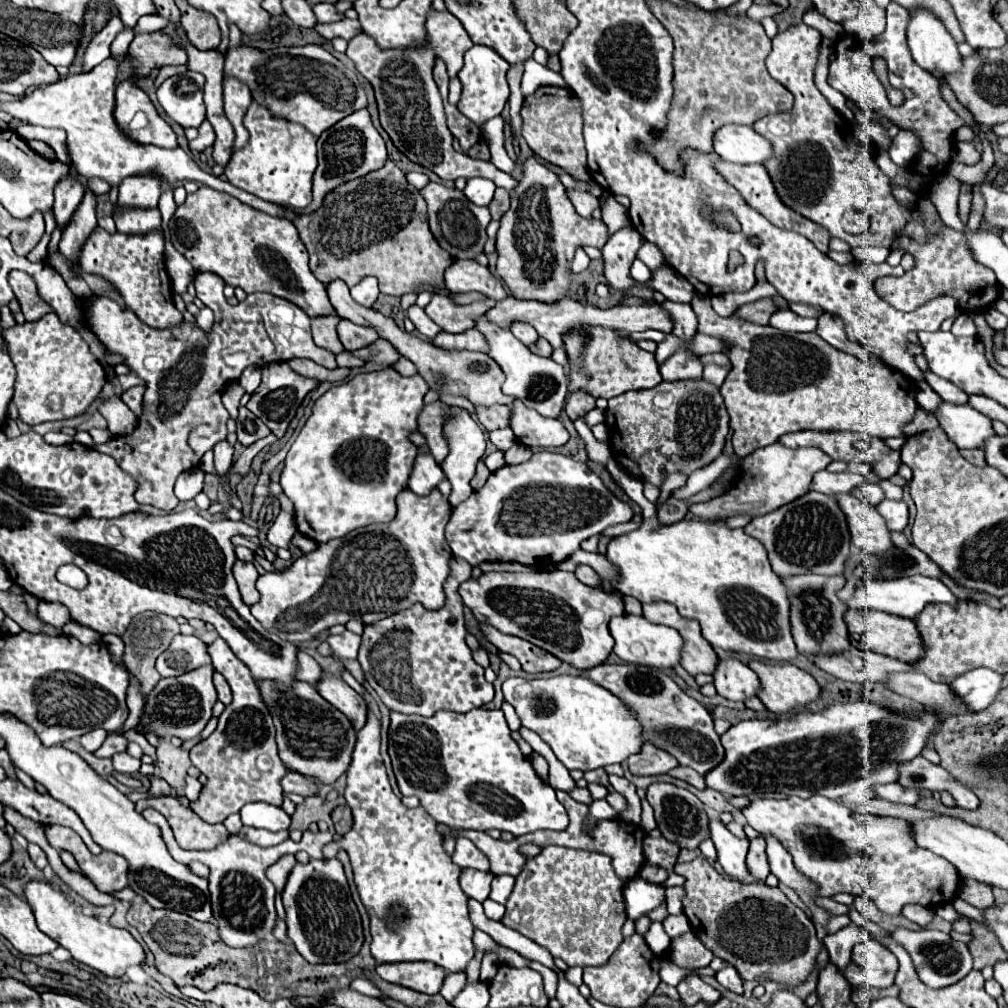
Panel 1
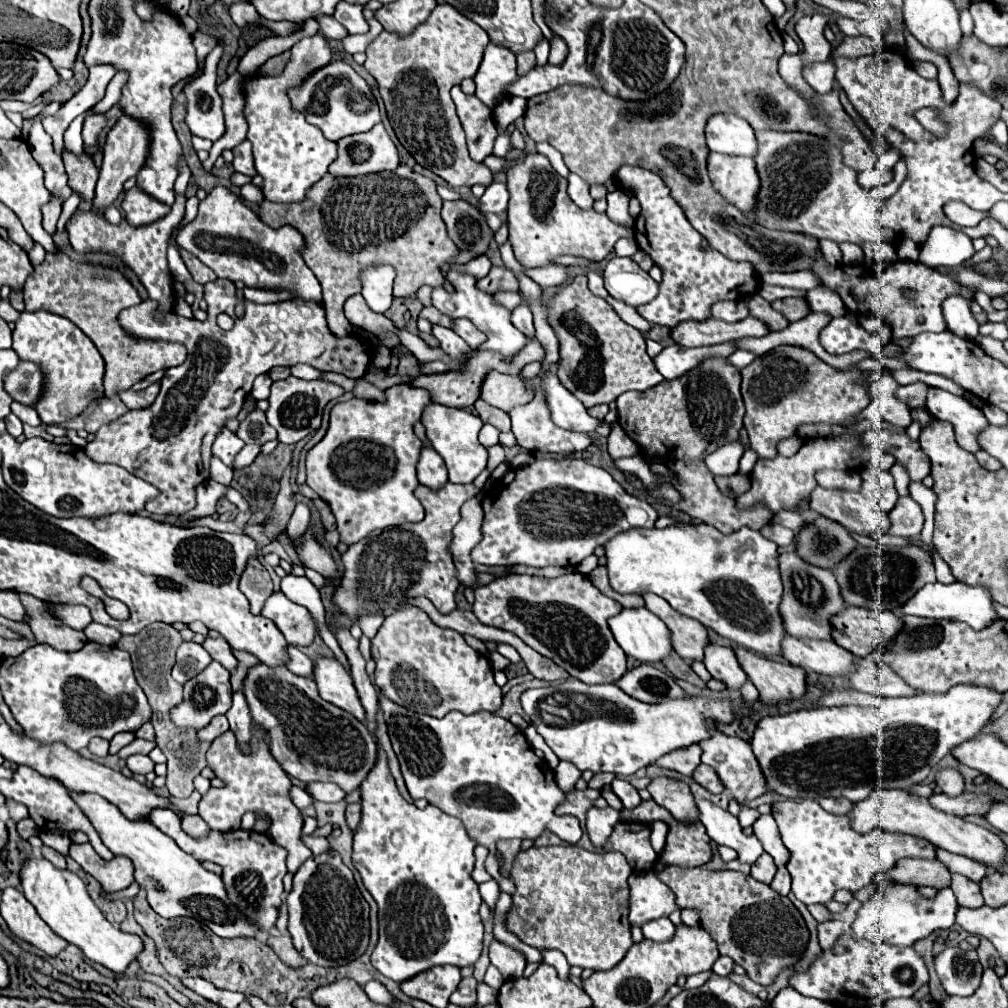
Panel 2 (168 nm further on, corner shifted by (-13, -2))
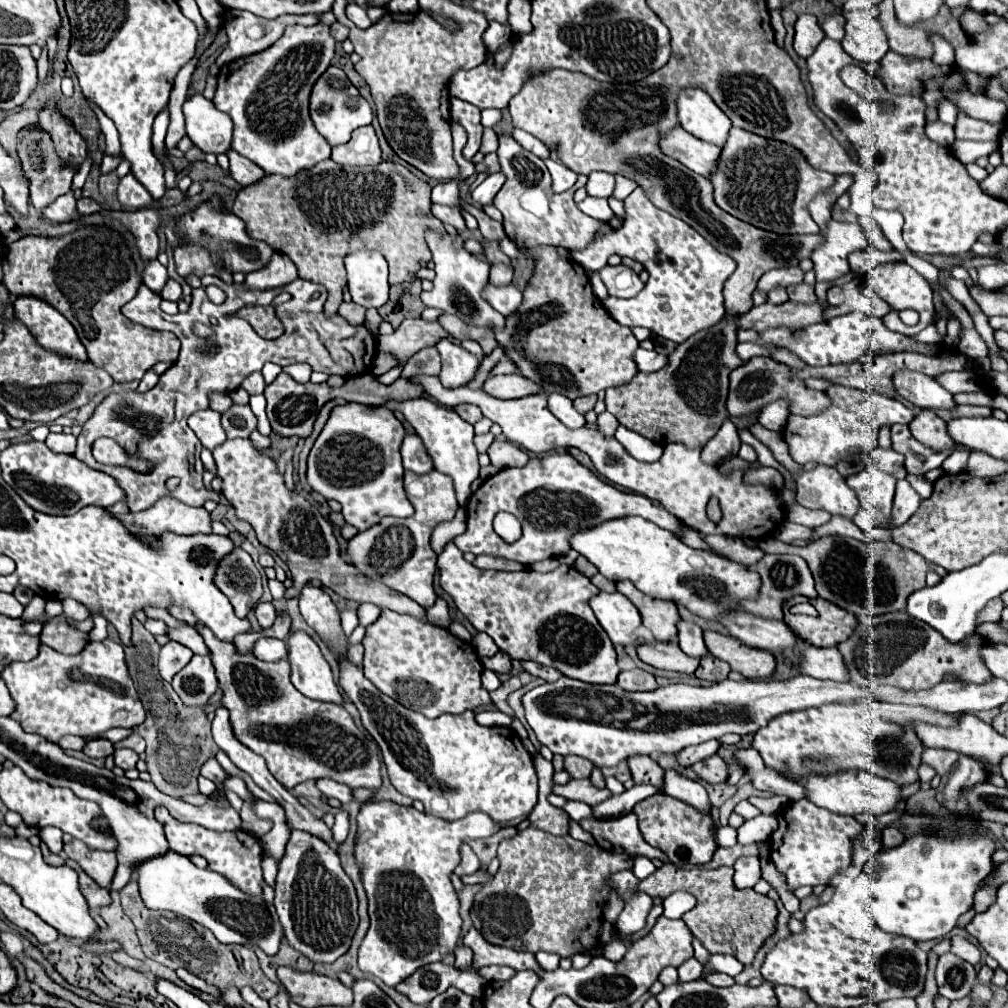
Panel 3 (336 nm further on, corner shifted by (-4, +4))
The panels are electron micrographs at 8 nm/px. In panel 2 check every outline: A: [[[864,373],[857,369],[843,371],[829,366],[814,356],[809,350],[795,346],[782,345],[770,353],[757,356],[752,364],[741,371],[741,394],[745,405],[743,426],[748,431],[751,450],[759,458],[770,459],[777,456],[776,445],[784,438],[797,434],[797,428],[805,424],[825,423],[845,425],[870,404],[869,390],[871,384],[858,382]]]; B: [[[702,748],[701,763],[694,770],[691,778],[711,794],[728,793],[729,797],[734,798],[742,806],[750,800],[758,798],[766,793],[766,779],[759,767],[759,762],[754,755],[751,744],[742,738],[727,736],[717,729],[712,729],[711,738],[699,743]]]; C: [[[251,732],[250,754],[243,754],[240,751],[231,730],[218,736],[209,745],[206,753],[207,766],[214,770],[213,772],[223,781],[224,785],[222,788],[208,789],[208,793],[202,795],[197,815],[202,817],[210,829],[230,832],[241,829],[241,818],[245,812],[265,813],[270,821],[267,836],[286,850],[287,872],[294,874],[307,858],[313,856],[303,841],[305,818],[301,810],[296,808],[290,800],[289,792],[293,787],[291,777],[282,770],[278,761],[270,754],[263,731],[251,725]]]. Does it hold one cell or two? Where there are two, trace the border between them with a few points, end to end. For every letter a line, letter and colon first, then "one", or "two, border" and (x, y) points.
A: one
B: two, border (701, 763), (709, 765), (717, 773), (718, 779), (726, 791)
C: one

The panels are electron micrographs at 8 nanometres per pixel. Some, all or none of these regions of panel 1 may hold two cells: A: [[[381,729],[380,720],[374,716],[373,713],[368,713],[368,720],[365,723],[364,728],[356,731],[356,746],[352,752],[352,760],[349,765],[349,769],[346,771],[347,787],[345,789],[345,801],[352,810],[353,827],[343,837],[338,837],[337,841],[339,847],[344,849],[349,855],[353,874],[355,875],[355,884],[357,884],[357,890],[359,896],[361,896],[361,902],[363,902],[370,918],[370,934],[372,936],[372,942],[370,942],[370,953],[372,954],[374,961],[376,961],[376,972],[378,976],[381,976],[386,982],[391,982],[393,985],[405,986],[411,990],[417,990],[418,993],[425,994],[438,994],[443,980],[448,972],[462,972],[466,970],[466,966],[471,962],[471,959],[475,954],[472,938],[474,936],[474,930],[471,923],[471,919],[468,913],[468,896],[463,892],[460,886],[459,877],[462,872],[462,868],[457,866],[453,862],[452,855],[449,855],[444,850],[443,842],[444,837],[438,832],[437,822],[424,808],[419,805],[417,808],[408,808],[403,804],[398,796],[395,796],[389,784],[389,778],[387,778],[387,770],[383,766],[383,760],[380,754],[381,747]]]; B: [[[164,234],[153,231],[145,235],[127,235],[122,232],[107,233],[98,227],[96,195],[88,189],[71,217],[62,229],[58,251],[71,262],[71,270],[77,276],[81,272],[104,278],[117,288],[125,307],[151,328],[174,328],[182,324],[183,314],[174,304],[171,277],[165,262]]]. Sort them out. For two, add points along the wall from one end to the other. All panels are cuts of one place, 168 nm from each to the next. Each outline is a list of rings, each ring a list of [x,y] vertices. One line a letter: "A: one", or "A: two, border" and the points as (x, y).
A: two, border (377, 964), (423, 959), (440, 965), (447, 972)
B: two, border (97, 226), (81, 246), (78, 256), (79, 269), (81, 271)

